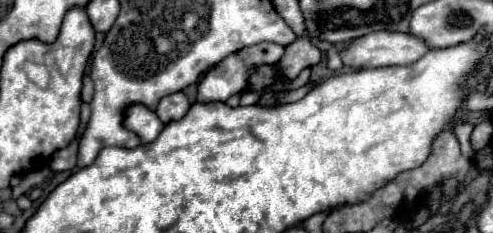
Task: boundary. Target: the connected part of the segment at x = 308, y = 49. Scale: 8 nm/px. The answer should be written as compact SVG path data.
M297 37L297 41L289 47L285 47L285 57L277 63L281 73L287 79L295 79L305 67L313 67L321 61L321 51L311 45L307 37Z

